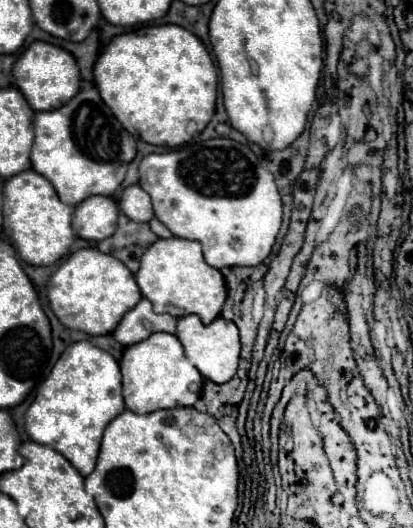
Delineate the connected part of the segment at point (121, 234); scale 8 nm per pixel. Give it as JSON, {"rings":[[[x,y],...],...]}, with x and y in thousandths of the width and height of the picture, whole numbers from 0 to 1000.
{"rings":[[[291,407],[286,434],[271,449],[242,456],[232,468],[247,479],[262,479],[291,491],[320,517],[334,513],[344,479],[378,456],[383,449],[363,438],[358,422],[329,422],[305,407]]]}

